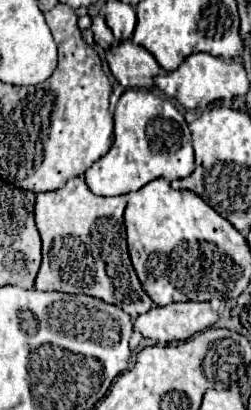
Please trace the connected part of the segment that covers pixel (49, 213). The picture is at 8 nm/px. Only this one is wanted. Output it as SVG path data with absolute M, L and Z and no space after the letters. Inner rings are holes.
M72 178L66 182L66 186L36 194L34 204L34 220L42 238L42 266L36 276L34 290L58 290L68 294L88 294L94 298L100 298L108 304L114 304L128 312L132 318L138 318L140 314L148 312L152 308L152 300L142 290L142 284L132 268L128 246L126 246L126 228L124 228L124 208L126 208L126 196L96 196L86 186L84 178Z

